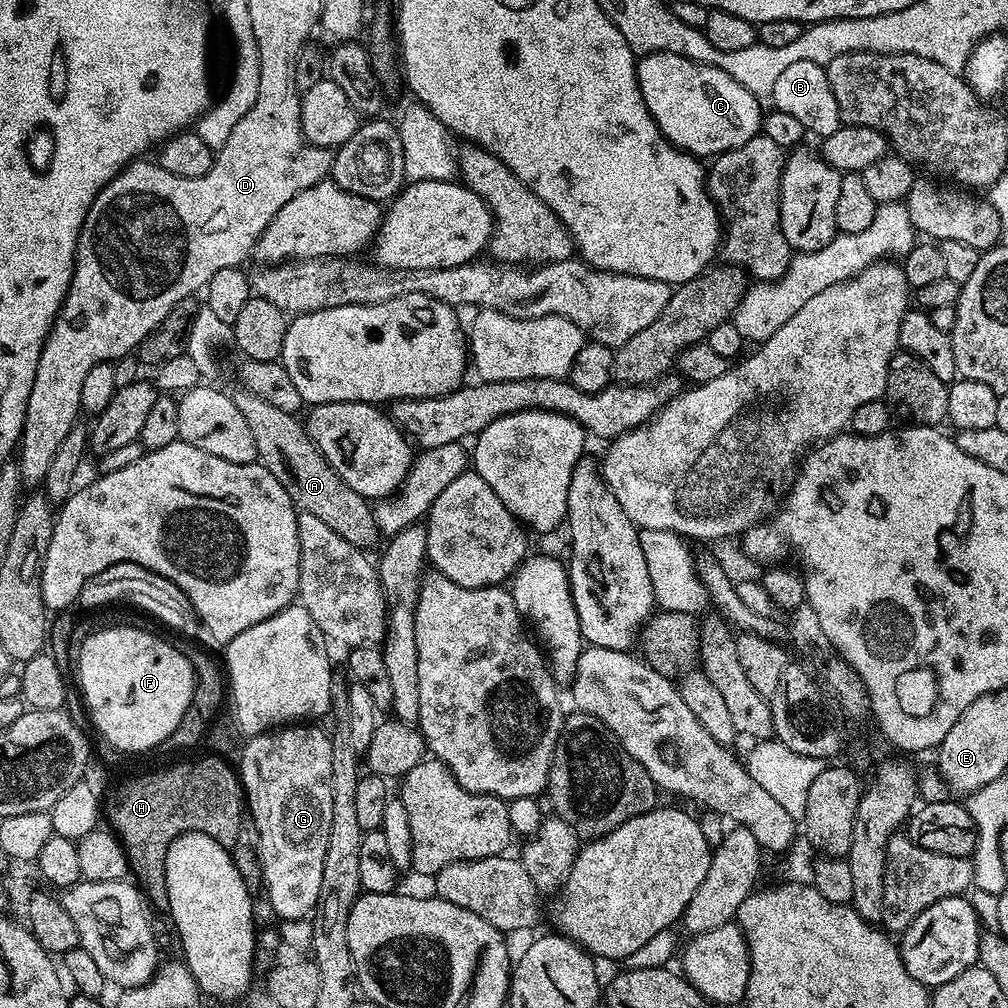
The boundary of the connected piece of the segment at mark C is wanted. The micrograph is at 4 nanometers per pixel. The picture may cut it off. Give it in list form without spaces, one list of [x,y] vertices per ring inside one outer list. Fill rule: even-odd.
[[[652,52],[649,56],[640,56],[636,62],[636,77],[642,98],[659,126],[660,133],[670,144],[681,152],[689,152],[697,158],[715,158],[721,152],[734,150],[758,135],[762,128],[761,101],[746,86],[738,86],[730,74],[718,70],[699,60],[691,60],[669,52]]]

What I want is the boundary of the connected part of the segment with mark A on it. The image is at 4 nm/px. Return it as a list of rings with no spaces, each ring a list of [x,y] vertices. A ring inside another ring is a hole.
[[[241,388],[236,392],[231,395],[232,401],[250,427],[257,459],[282,483],[282,488],[290,495],[297,511],[313,514],[339,537],[359,548],[367,548],[380,538],[375,511],[367,497],[348,486],[326,462],[325,456],[314,446],[305,431],[303,423],[293,413],[280,410],[256,394]]]

